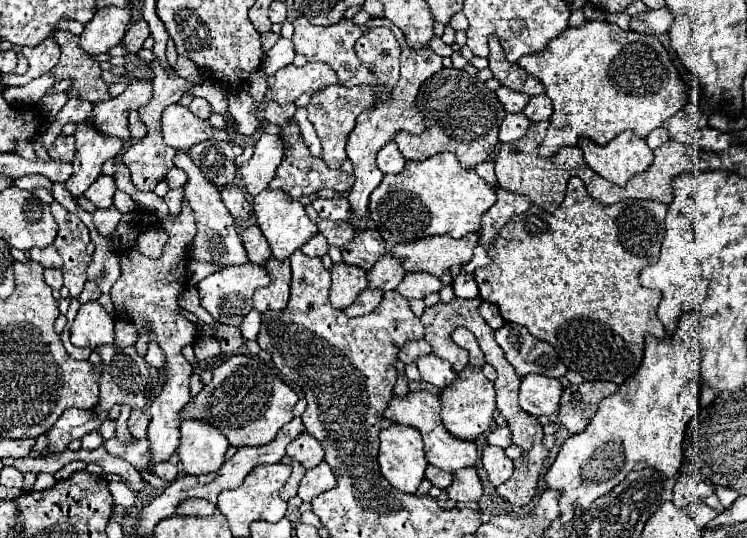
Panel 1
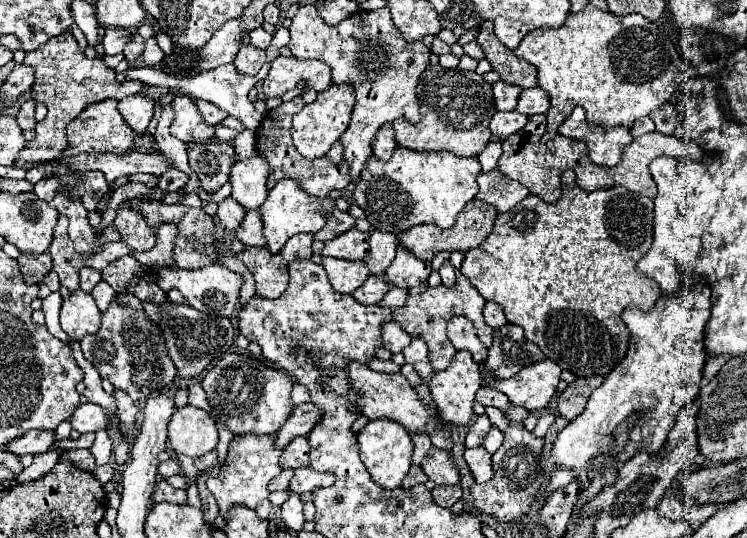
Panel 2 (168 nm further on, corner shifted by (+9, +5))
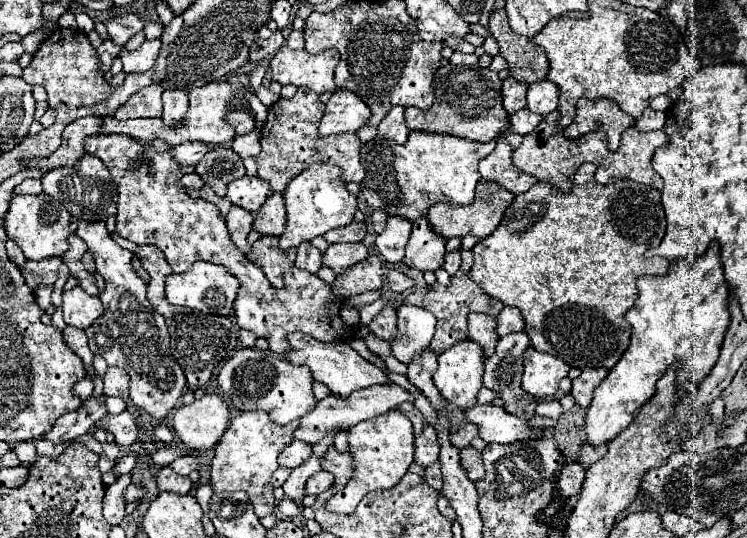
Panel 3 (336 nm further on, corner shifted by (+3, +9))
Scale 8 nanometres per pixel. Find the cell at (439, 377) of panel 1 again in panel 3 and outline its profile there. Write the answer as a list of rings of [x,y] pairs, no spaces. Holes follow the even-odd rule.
[[[402,305],[398,309],[398,337],[390,343],[394,357],[402,363],[410,363],[420,357],[434,337],[436,317],[422,307]]]

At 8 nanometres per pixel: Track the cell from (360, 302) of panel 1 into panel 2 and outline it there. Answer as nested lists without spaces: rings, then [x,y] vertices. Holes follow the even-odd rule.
[[[370,275],[366,283],[360,289],[356,289],[352,295],[362,305],[376,305],[388,291],[390,291],[390,285],[382,277]]]

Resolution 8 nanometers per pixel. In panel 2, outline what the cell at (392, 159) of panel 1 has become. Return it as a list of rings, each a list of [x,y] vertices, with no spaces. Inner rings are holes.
[[[386,125],[384,129],[380,129],[380,133],[376,133],[374,141],[372,141],[372,149],[374,149],[374,155],[382,161],[388,161],[396,149],[396,139],[394,139],[394,129],[392,125]]]

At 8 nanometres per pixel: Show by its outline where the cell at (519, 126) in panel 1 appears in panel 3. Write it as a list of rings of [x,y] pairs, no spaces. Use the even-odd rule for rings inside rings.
[[[522,109],[522,111],[516,111],[514,115],[510,115],[510,125],[512,125],[514,133],[520,133],[520,135],[532,133],[540,121],[542,121],[542,115],[532,113],[530,109]]]

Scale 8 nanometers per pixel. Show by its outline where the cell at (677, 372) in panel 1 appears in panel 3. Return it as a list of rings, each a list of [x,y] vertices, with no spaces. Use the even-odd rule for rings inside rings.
[[[710,245],[704,255],[682,257],[670,265],[664,277],[640,277],[638,301],[624,315],[632,323],[632,343],[614,365],[608,377],[594,389],[592,403],[584,415],[584,435],[590,445],[612,441],[638,409],[654,395],[656,381],[674,363],[682,363],[676,375],[678,387],[686,383],[702,383],[718,361],[722,337],[728,319],[728,287],[718,257],[718,247]]]

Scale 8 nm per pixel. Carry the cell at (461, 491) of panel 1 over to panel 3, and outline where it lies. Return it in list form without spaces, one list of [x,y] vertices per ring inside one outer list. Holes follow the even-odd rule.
[[[430,425],[422,431],[420,437],[416,437],[416,449],[414,449],[414,459],[422,467],[430,467],[438,461],[438,439],[436,433]]]

